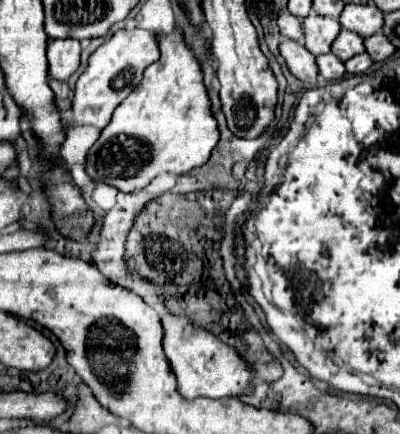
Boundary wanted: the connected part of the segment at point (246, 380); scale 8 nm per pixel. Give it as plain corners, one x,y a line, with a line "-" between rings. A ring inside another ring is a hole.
165,313
161,321
165,329
163,337
165,355
171,363
171,369
177,375
177,389
183,399
187,401
199,397
221,399
221,397
251,393
253,373
249,369
249,363
233,347
221,343
207,329
195,329
193,325
189,325
187,317
175,317
171,313

